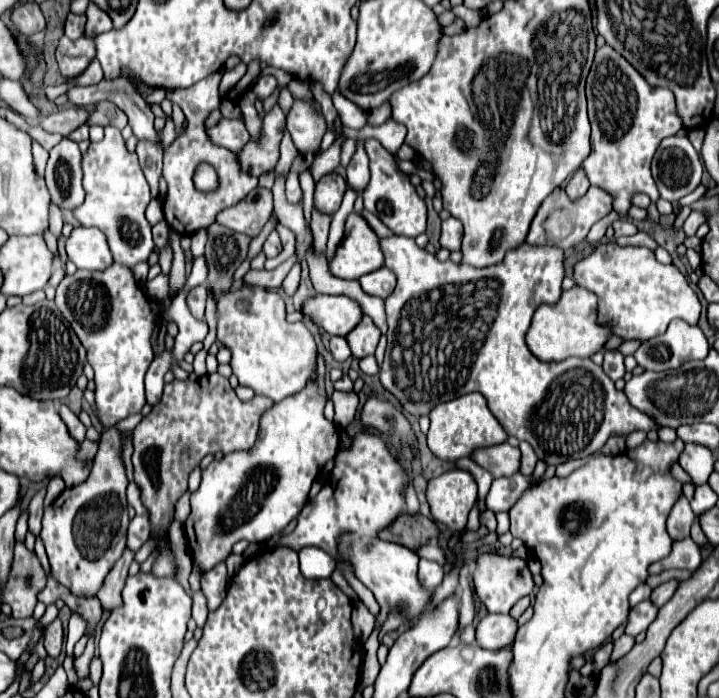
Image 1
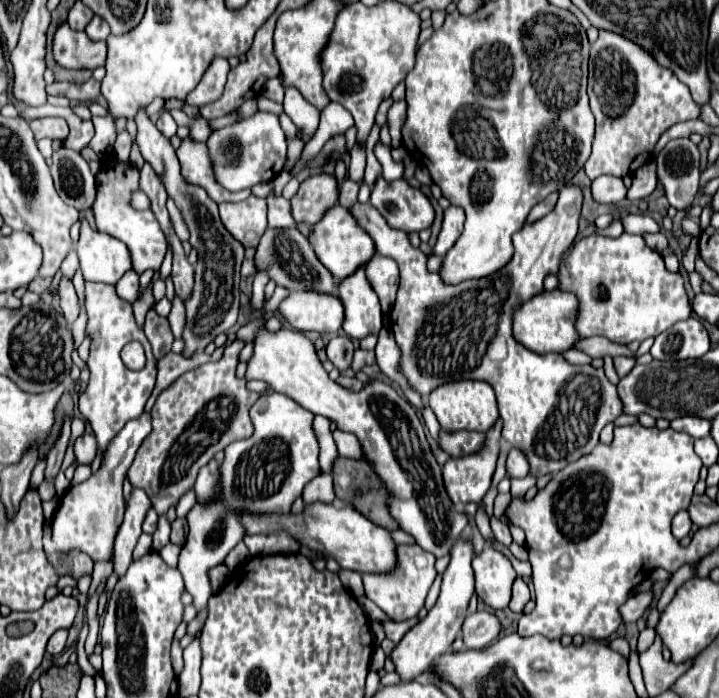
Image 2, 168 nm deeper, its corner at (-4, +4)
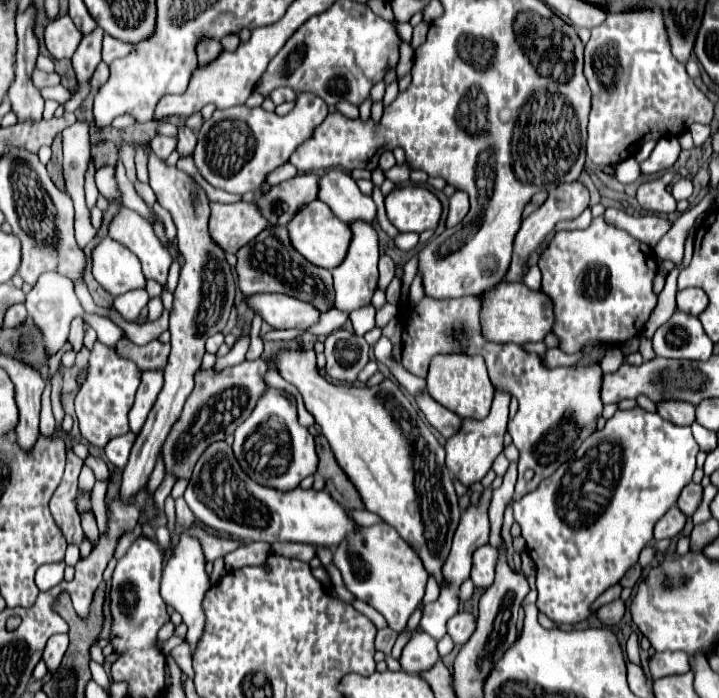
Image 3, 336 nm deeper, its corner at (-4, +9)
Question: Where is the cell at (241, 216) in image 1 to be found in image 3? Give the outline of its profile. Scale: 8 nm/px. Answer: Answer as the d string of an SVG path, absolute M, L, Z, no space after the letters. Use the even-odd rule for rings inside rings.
M210 203L210 207L212 215L208 225L212 239L226 253L236 253L266 227L256 203Z

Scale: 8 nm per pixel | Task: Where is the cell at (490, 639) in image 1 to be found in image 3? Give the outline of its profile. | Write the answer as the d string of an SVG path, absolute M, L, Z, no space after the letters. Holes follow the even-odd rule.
M460 611L458 615L452 617L452 621L448 621L448 635L454 639L456 645L464 645L464 641L472 637L474 629L476 629L476 615L470 611Z

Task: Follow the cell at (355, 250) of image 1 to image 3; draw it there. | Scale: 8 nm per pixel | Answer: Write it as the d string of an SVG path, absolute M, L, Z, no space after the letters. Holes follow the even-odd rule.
M320 199L312 201L310 205L304 205L296 213L296 217L288 223L288 231L290 231L290 239L296 251L304 255L310 263L324 269L334 269L336 265L340 265L340 261L344 261L344 251L348 251L348 241L352 239L350 227L342 223L332 213L332 209L328 209L328 205L324 205Z

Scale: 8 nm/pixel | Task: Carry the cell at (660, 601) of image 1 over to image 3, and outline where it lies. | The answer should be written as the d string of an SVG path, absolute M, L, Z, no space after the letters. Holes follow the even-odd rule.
M616 599L616 601L612 601L612 603L604 605L604 607L600 607L598 619L600 619L602 623L606 623L606 625L616 625L616 623L622 621L626 609L628 609L626 603L624 603L622 599Z

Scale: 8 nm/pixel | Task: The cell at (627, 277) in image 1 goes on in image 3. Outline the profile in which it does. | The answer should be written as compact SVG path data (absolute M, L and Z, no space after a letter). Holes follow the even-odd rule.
M596 217L584 231L556 233L548 249L540 255L538 267L542 271L542 291L554 301L556 323L552 331L560 337L560 349L566 353L580 351L580 347L592 339L624 343L630 337L638 337L658 303L658 295L654 293L654 277L658 271L654 251L626 231L606 225L602 217Z

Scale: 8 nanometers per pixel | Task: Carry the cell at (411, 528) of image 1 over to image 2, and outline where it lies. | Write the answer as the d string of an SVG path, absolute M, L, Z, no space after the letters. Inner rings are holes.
M338 456L332 464L332 476L336 498L348 502L370 522L386 530L398 528L386 510L386 490L382 488L382 482L376 478L372 466L366 466L366 462L360 460Z

